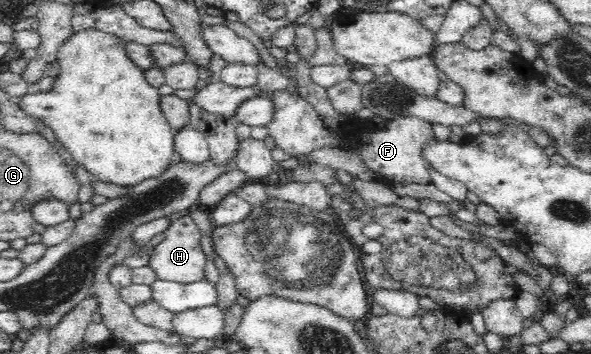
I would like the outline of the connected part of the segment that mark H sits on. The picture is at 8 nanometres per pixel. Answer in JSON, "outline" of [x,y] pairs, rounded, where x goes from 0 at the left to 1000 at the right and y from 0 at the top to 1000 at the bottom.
{"outline":[[[323,607],[306,610],[286,630],[279,647],[279,675],[259,698],[250,749],[259,760],[269,791],[323,802],[347,785],[347,718],[337,686],[340,647]]]}

